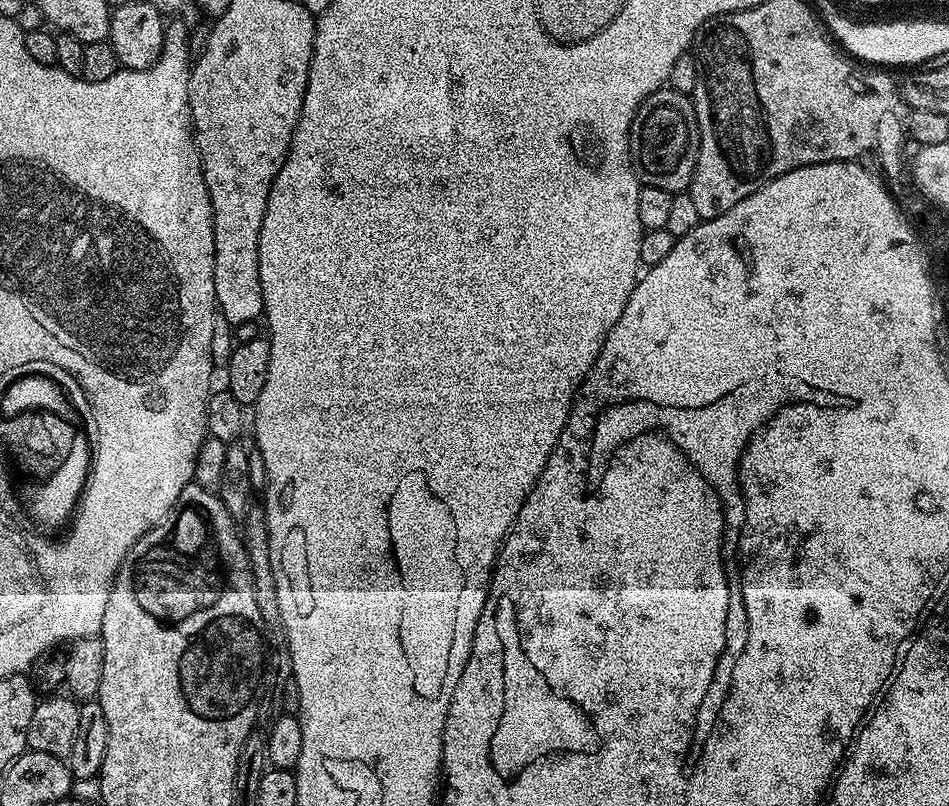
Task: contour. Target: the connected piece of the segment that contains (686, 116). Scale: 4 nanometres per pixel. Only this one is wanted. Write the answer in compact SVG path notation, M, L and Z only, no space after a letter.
M667 86L659 88L640 103L640 109L634 114L628 145L632 151L632 166L641 185L658 186L658 190L673 194L688 191L700 149L696 105L683 92Z

